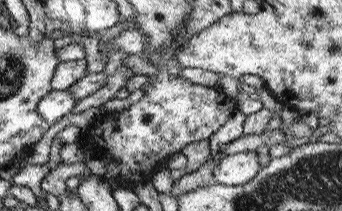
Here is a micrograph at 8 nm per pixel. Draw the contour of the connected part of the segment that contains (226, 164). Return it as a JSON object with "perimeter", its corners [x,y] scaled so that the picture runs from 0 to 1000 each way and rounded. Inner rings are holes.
{"perimeter":[[[751,716],[646,730],[623,801],[623,867],[702,882],[746,848],[763,796]]]}

